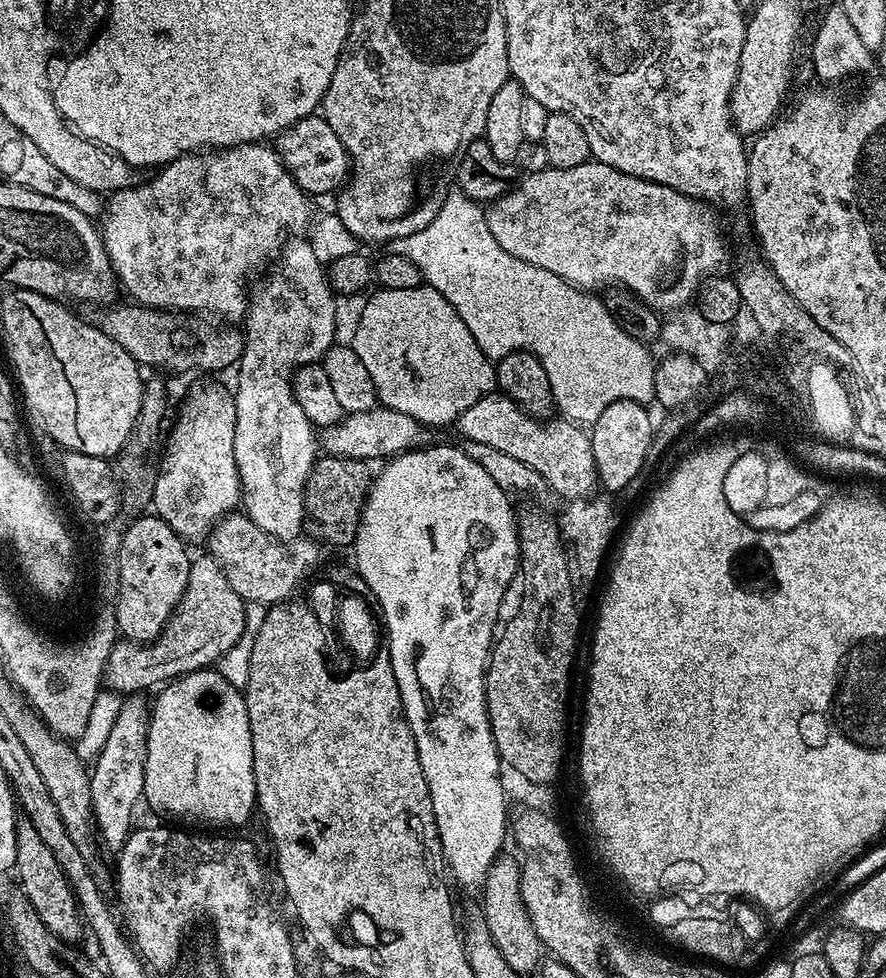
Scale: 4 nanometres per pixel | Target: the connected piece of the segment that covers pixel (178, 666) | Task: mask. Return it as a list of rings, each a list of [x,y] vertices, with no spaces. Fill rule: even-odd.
[[[211,554],[203,555],[191,561],[186,590],[159,636],[151,642],[117,642],[110,650],[102,680],[111,691],[140,694],[143,688],[155,689],[187,672],[211,669],[242,638],[247,626],[246,602],[234,594],[223,566]]]

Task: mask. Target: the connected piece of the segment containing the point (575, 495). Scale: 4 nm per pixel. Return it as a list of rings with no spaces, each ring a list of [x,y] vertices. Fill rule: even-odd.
[[[493,390],[460,415],[456,428],[464,440],[485,443],[494,450],[525,462],[538,474],[542,474],[549,489],[564,497],[565,501],[587,499],[594,494],[594,490],[597,491],[599,480],[592,439],[581,425],[573,424],[571,420],[565,420],[561,416],[544,421],[528,418],[527,413],[521,411],[512,399]]]

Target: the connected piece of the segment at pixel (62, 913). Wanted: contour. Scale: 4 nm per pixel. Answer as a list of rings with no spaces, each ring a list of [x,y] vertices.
[[[20,818],[16,821],[16,846],[17,860],[14,867],[14,875],[20,879],[19,891],[27,897],[28,901],[46,922],[46,926],[62,941],[73,942],[80,936],[82,931],[82,919],[77,908],[75,895],[72,893],[71,884],[67,881],[66,874],[58,864],[46,842],[34,830],[34,822],[27,818]]]

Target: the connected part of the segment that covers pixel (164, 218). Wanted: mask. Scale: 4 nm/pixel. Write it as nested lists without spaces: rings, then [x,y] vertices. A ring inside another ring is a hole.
[[[235,144],[232,148],[190,152],[163,165],[153,176],[156,177],[153,180],[146,181],[145,184],[137,182],[130,188],[123,188],[111,193],[102,208],[102,221],[104,220],[104,224],[99,225],[100,234],[104,239],[106,254],[112,263],[112,273],[116,275],[116,283],[122,289],[123,295],[125,292],[129,296],[125,296],[129,301],[139,304],[142,308],[162,308],[169,312],[203,314],[208,318],[221,316],[224,319],[221,321],[224,322],[243,321],[248,311],[250,299],[248,279],[271,256],[273,259],[277,255],[289,234],[296,234],[301,231],[296,225],[296,212],[288,212],[288,216],[292,216],[292,220],[284,220],[284,224],[276,224],[276,228],[272,228],[272,224],[268,224],[268,220],[264,220],[264,228],[260,228],[260,224],[256,224],[256,220],[252,220],[252,144]]]

